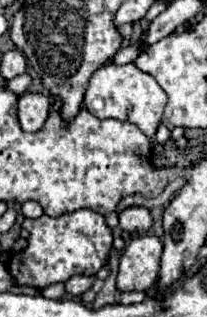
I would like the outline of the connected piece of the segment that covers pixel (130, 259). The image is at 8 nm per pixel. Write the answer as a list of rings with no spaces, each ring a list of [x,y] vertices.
[[[147,231],[133,237],[125,247],[119,265],[117,289],[119,291],[145,291],[153,287],[159,273],[159,257],[163,251],[161,239]]]

